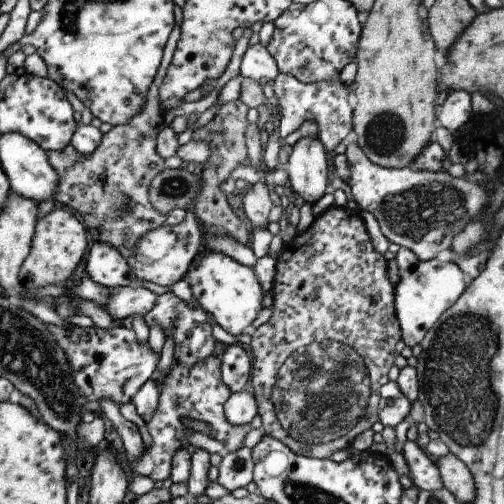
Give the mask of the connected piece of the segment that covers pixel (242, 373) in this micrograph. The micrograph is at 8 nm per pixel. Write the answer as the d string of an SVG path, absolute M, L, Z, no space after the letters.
M229 340L221 360L221 377L232 393L243 391L251 380L251 364L251 357L240 343Z

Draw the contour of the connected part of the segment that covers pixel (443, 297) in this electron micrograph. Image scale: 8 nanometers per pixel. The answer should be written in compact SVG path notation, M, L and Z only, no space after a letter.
M410 249L399 250L395 257L398 267L398 284L395 284L395 309L401 330L401 339L406 346L421 344L426 333L437 323L464 292L464 274L456 263L444 256L420 261Z

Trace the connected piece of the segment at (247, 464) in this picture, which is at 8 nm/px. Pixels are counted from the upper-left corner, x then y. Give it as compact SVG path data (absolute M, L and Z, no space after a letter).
M248 447L222 453L217 483L229 493L253 481L253 458Z

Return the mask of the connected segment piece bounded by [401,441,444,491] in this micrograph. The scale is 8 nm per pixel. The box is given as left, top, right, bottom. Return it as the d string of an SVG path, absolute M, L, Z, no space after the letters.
M406 441L402 446L401 453L409 466L408 476L420 490L433 491L444 487L437 464L430 461L430 455L421 446L418 446L416 441Z

